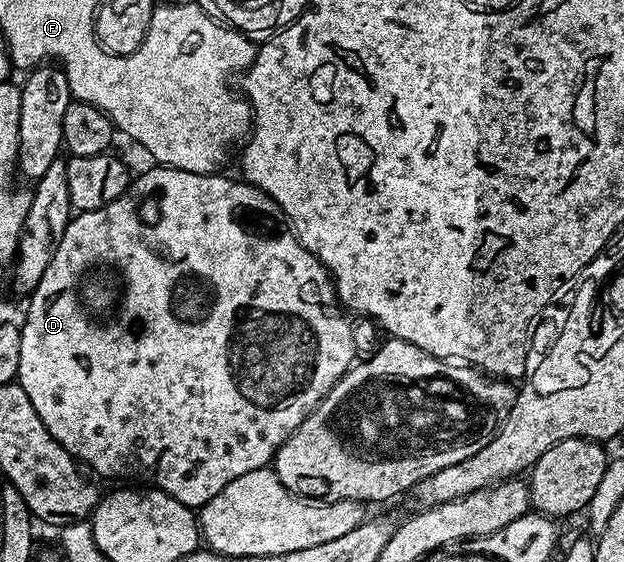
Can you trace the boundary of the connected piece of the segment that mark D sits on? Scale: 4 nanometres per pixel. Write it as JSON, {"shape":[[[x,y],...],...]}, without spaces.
{"shape":[[[165,167],[153,168],[147,173],[140,174],[139,177],[137,174],[131,180],[129,187],[116,199],[112,199],[112,203],[92,211],[78,211],[71,216],[63,239],[56,247],[52,261],[44,271],[38,285],[29,294],[30,305],[25,306],[26,322],[21,327],[22,338],[20,339],[20,359],[16,384],[24,387],[24,395],[28,395],[28,399],[32,399],[32,407],[36,407],[36,415],[40,415],[44,427],[48,427],[50,434],[66,448],[71,457],[77,459],[83,466],[91,465],[96,472],[103,473],[106,477],[139,477],[142,480],[139,482],[149,483],[153,488],[166,492],[172,499],[178,500],[190,510],[198,511],[216,495],[220,495],[220,491],[224,491],[224,487],[228,487],[228,483],[232,483],[232,479],[240,479],[240,475],[248,475],[248,471],[267,468],[273,462],[274,452],[292,436],[296,427],[300,427],[300,423],[304,423],[304,419],[320,404],[324,395],[328,395],[328,391],[332,391],[335,383],[346,374],[351,365],[355,364],[354,329],[350,326],[349,319],[351,320],[351,318],[344,312],[343,306],[334,292],[334,280],[331,279],[330,272],[322,266],[320,259],[316,259],[316,255],[312,255],[312,251],[308,251],[295,239],[294,232],[290,228],[285,224],[241,225],[238,222],[238,213],[244,212],[245,209],[258,209],[261,207],[262,201],[264,202],[263,194],[253,185],[242,179],[233,181],[230,177],[218,177],[222,175],[214,173],[189,173]]]}

